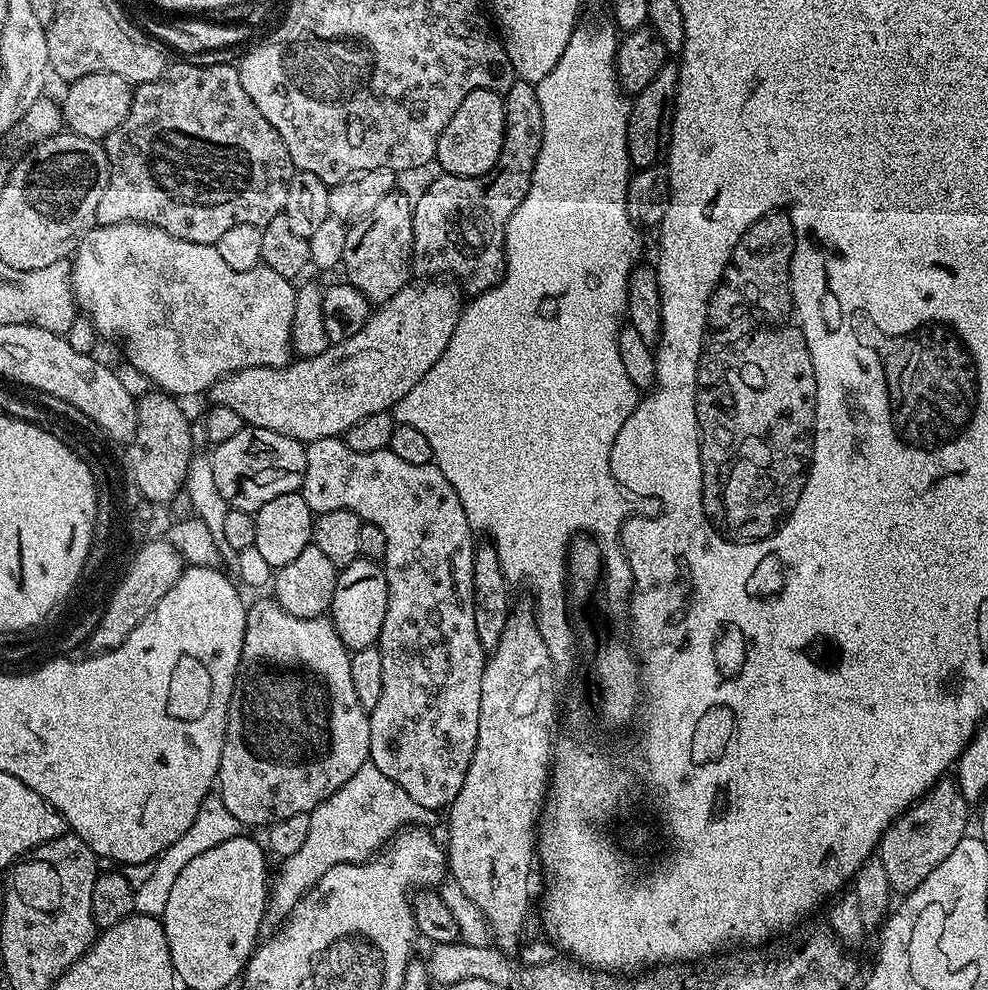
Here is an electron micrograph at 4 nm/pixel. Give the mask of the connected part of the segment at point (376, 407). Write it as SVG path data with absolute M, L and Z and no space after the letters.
M428 278L423 282L416 283L420 284L415 284L415 282L405 284L401 292L394 294L394 298L390 298L385 304L379 305L372 315L369 316L366 326L362 326L362 330L358 330L358 334L354 334L354 338L350 338L346 342L329 344L328 349L322 354L293 359L291 363L283 368L258 366L257 368L238 370L228 376L224 376L217 384L212 385L210 389L211 403L218 406L230 406L230 410L237 411L239 416L242 417L245 425L261 428L262 430L274 430L274 434L286 434L286 438L294 438L301 442L311 442L321 440L322 438L330 438L331 436L343 437L344 433L350 430L350 426L362 422L362 418L370 418L370 414L378 414L379 412L395 409L397 402L402 398L406 398L406 394L410 394L410 390L414 390L414 386L418 386L421 378L432 369L434 362L438 362L438 358L442 358L450 338L456 333L456 327L460 321L460 313L462 311L462 303L460 304L462 292L455 283L449 282L444 278Z

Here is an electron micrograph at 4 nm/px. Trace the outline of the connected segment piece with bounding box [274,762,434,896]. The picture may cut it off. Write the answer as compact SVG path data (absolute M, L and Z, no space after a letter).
M371 762L364 764L346 786L339 788L326 802L308 813L310 818L310 835L306 843L298 849L298 854L283 857L280 877L275 877L274 888L282 895L291 892L303 894L330 870L339 864L360 864L372 859L380 849L402 828L409 827L413 822L420 826L431 825L433 809L418 806L398 782L386 778L378 766Z

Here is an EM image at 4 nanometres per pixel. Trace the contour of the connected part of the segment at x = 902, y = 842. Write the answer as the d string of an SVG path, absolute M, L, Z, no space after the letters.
M941 778L921 800L907 808L884 831L878 845L878 859L893 893L912 892L926 882L934 866L942 866L942 862L946 862L950 850L954 850L954 846L958 846L958 842L969 831L968 808L969 801L964 799L955 779Z

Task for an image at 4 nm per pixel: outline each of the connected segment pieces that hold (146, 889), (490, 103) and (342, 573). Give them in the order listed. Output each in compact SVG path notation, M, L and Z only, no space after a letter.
M220 795L207 796L202 802L202 806L198 806L198 814L194 817L190 830L186 830L186 834L182 834L182 838L178 838L178 842L174 842L174 846L170 846L161 856L156 857L151 865L152 872L146 873L144 881L135 885L134 906L136 912L141 916L163 917L166 910L166 898L170 898L170 889L178 879L178 874L182 874L182 866L186 866L186 862L192 861L195 856L203 854L205 850L218 846L218 842L226 842L230 838L241 835L241 832L242 825L234 814L230 814L230 810L226 810L226 802L222 802Z
M474 90L462 98L462 106L454 110L454 118L446 122L446 130L438 138L435 163L440 164L439 171L450 176L481 176L486 174L498 162L498 154L504 141L504 97L494 90Z
M356 560L350 566L339 569L334 598L330 609L332 625L338 630L338 638L352 652L373 647L382 634L382 622L386 622L388 609L388 583L383 567L377 561Z

